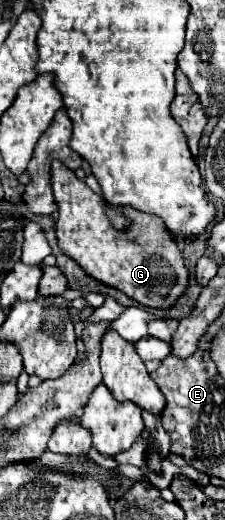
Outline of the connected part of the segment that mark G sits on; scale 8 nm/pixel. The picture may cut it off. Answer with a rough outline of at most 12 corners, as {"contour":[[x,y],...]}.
{"contour":[[52,160],[56,236],[90,276],[168,308],[188,270],[162,218]]}

